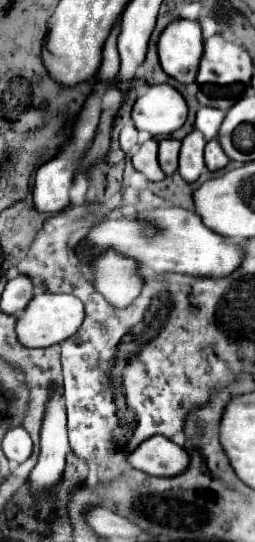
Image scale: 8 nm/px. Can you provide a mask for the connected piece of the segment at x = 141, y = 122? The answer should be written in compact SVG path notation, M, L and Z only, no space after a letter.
M152 85L148 91L136 99L132 109L132 119L138 131L146 131L152 137L166 137L178 131L188 117L188 107L184 97L172 85Z

